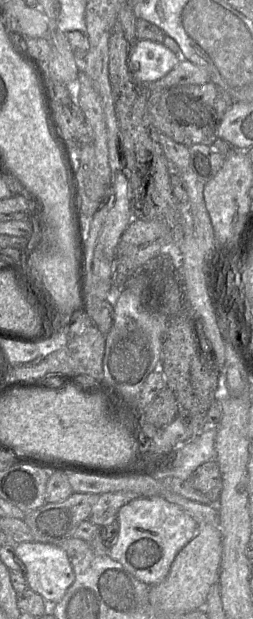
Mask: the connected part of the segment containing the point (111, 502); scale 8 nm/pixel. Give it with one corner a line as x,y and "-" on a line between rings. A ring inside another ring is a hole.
131,491
101,494
92,508
88,521
100,528
105,527
117,519
118,511
122,506
138,497
141,496

